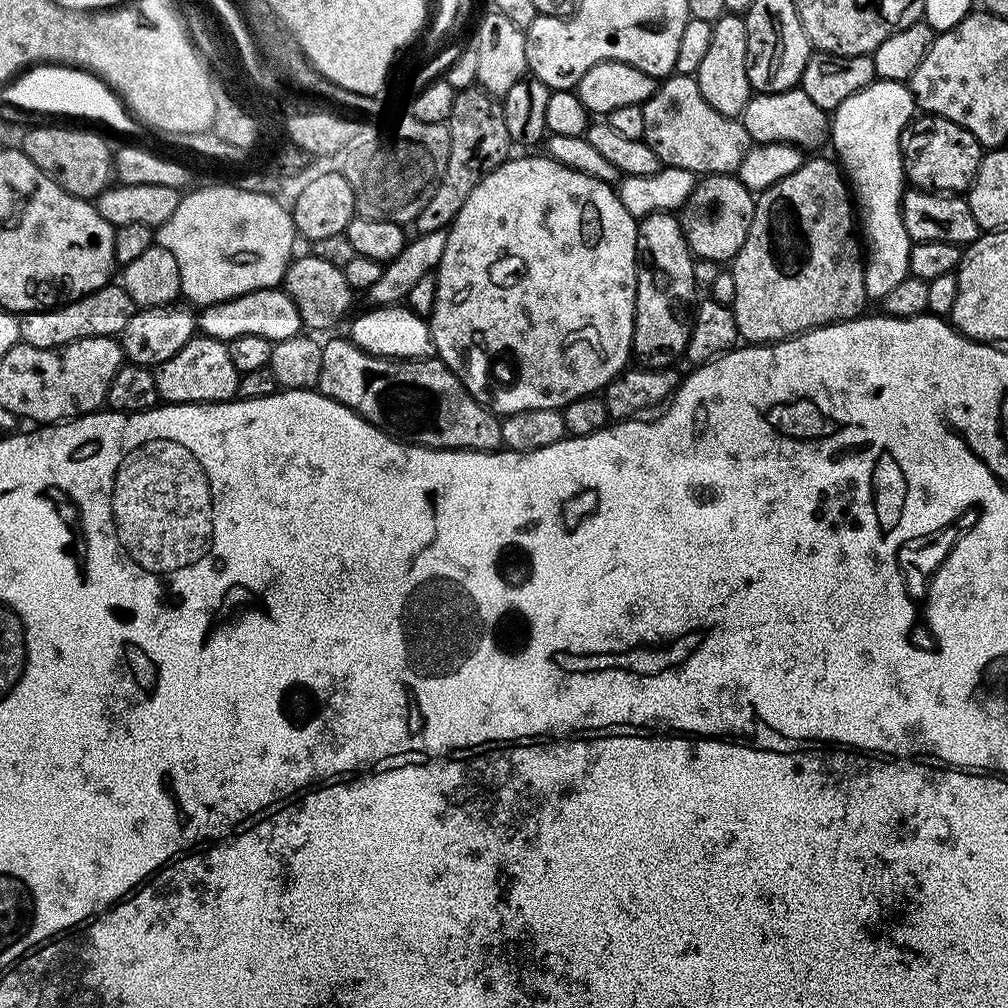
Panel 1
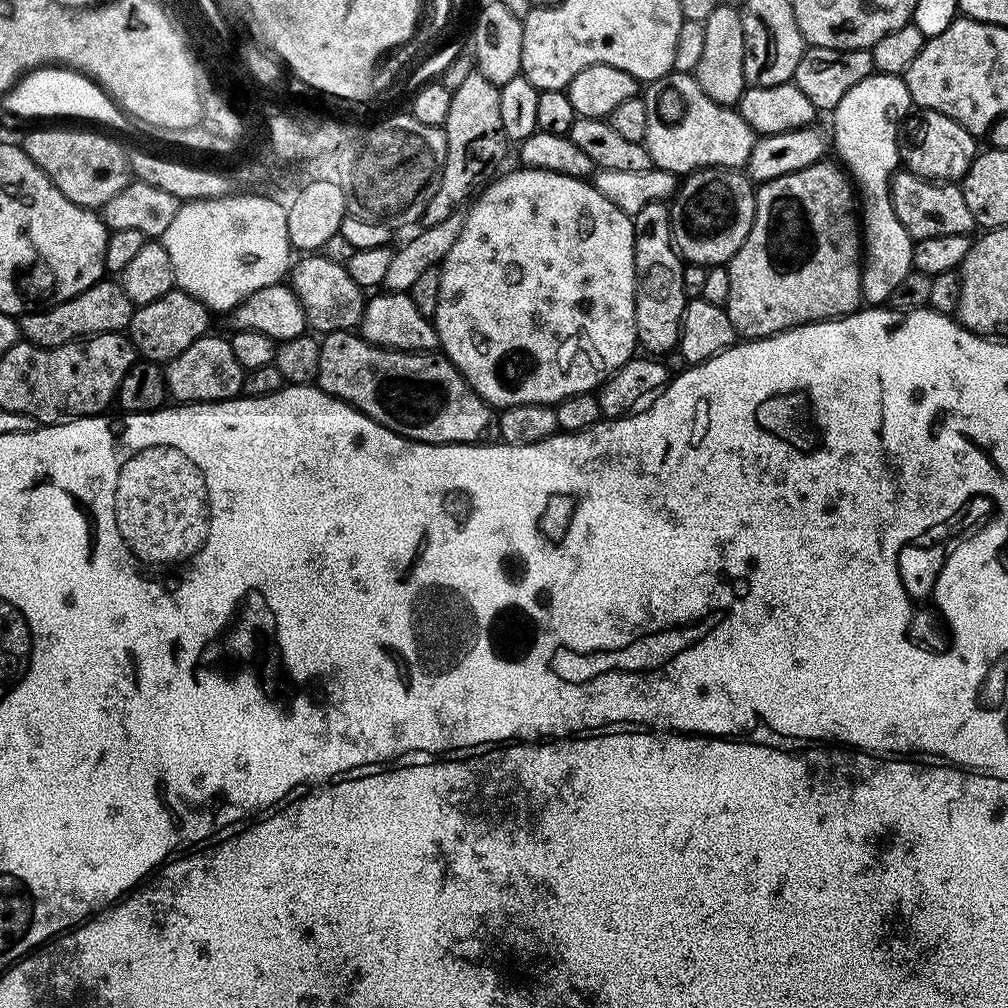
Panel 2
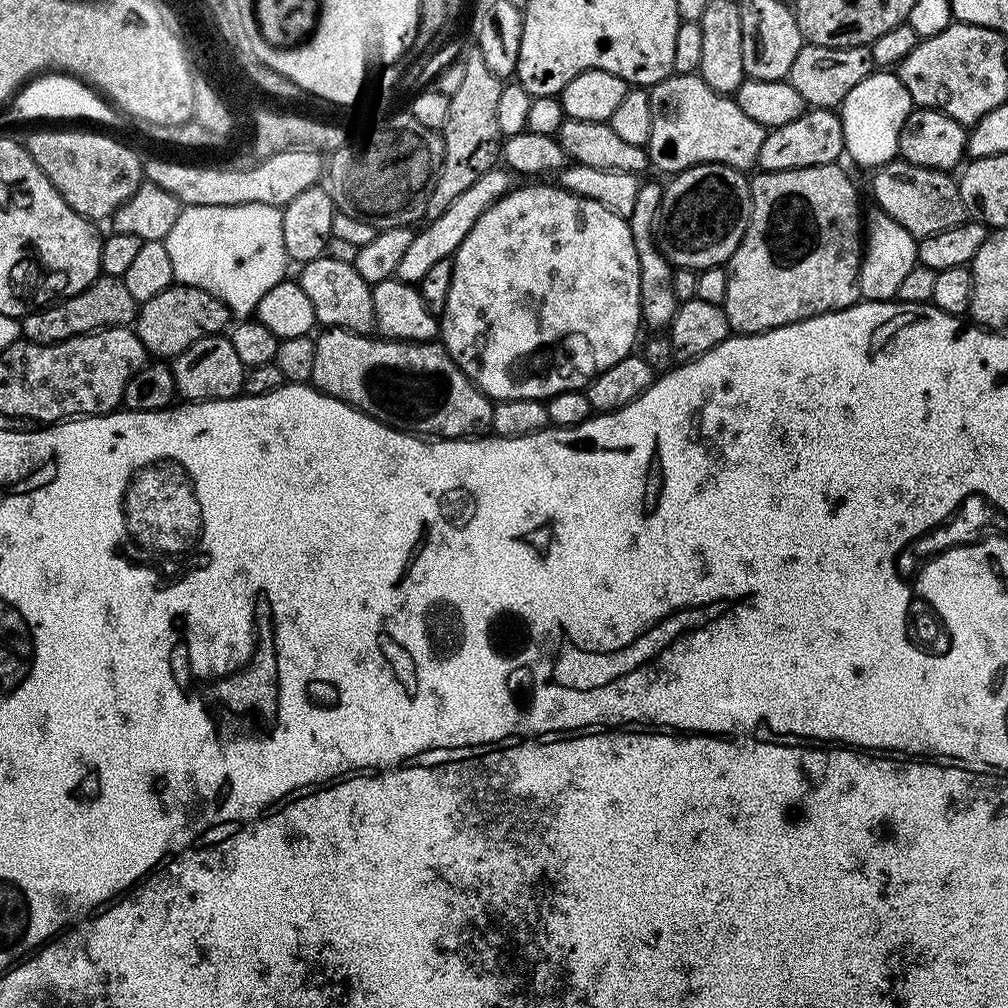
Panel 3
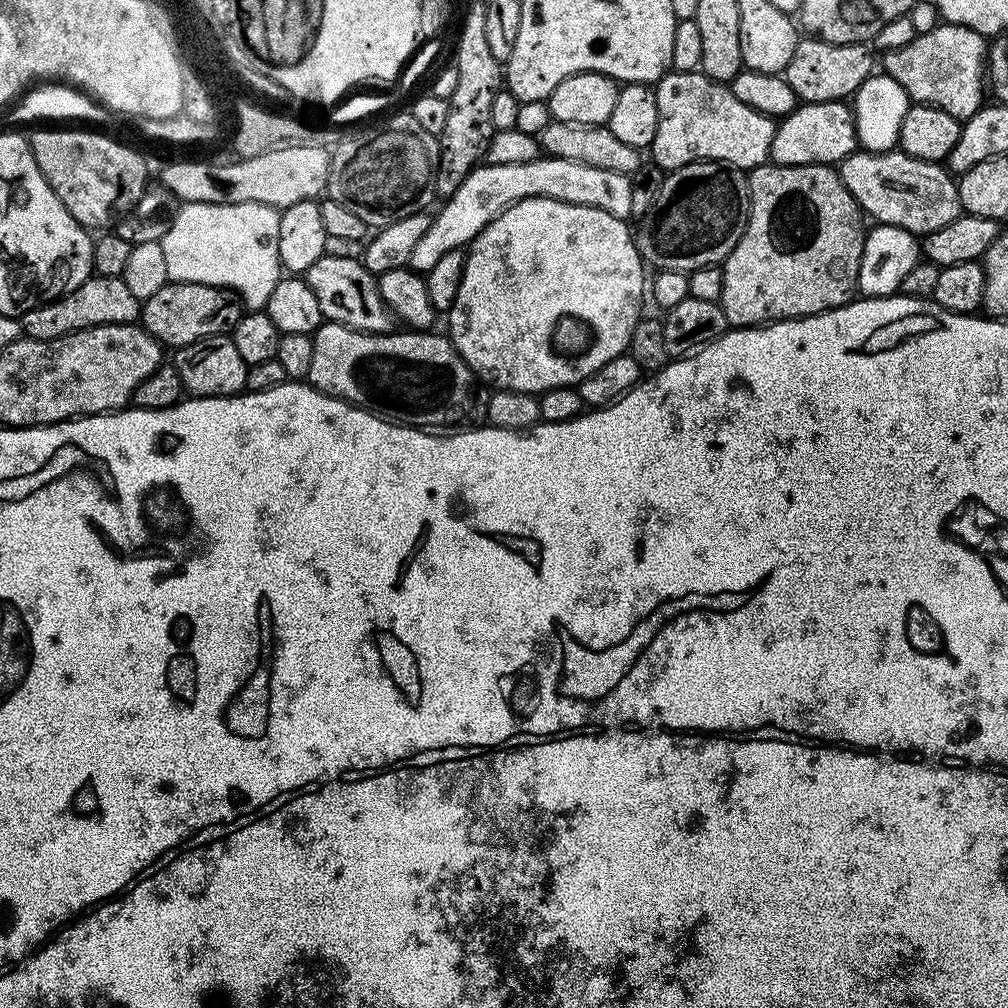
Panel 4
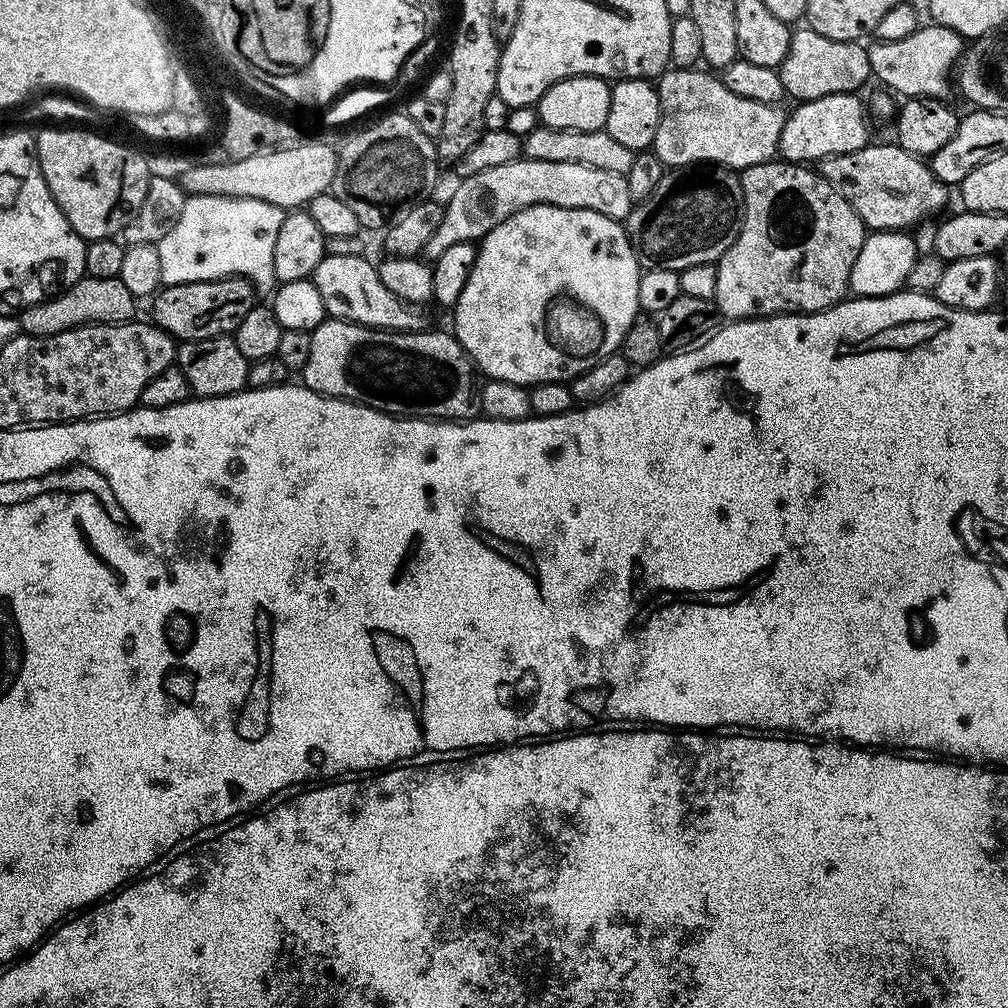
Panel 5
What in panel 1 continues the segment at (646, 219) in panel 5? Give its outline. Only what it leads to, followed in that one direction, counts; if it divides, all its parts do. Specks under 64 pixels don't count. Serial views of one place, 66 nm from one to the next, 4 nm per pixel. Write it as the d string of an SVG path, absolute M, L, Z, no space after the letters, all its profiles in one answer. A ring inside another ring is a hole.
M717 172L697 179L696 189L678 212L682 234L693 257L731 262L742 250L746 234L750 234L755 209L756 196L734 174Z

